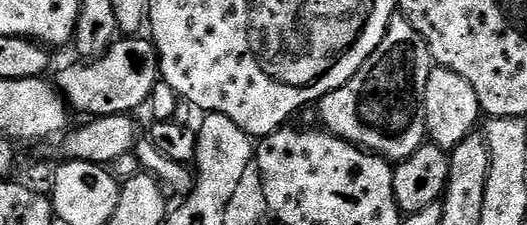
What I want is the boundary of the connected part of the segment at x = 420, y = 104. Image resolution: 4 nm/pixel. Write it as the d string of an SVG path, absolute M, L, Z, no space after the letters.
M404 18L389 23L389 33L372 61L344 84L319 101L324 131L356 144L390 162L411 158L427 142L425 117L427 84L435 67L429 43Z

